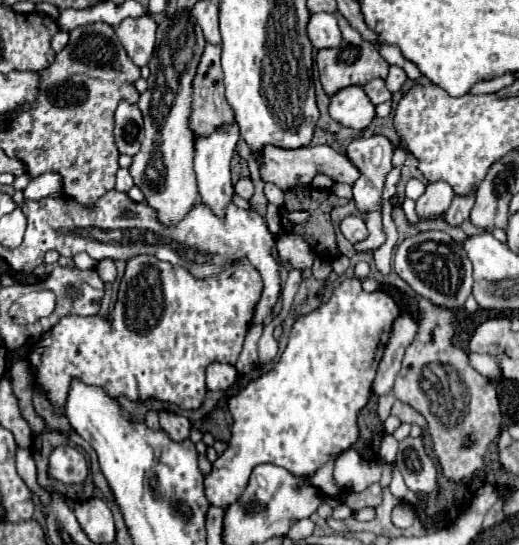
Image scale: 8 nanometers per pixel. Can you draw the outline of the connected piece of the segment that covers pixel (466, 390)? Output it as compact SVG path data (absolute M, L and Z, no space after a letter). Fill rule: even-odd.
M426 301L426 327L406 349L394 395L426 417L442 473L450 481L460 481L482 467L486 447L500 435L502 413L492 381L470 367L466 353L452 345L452 337L452 313ZM470 435L476 437L476 443L472 449L464 449L462 443Z

